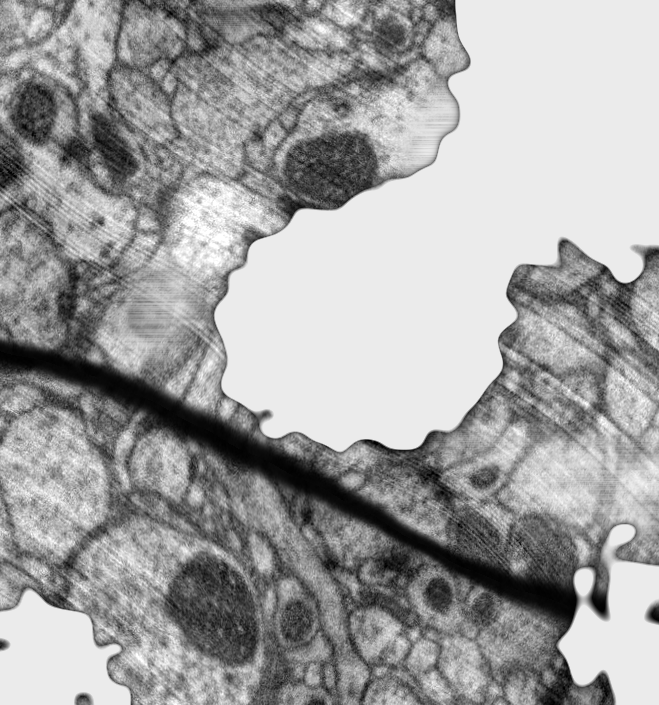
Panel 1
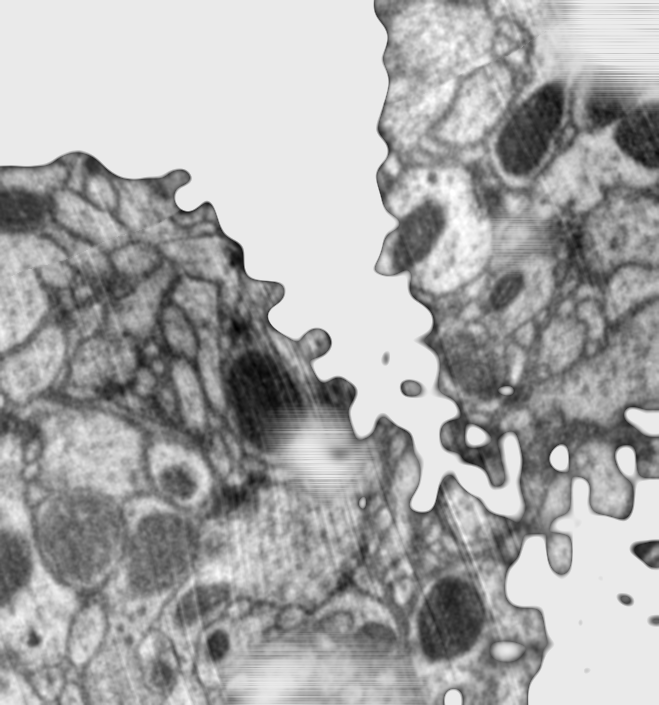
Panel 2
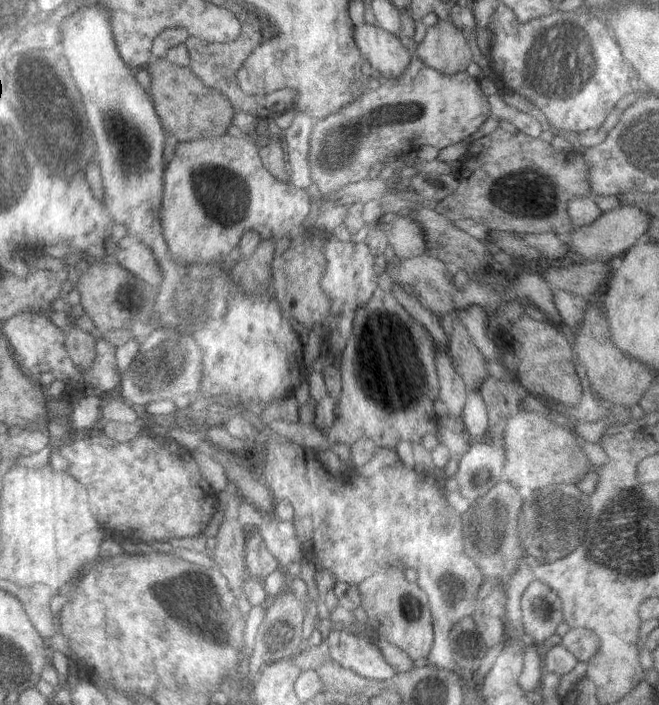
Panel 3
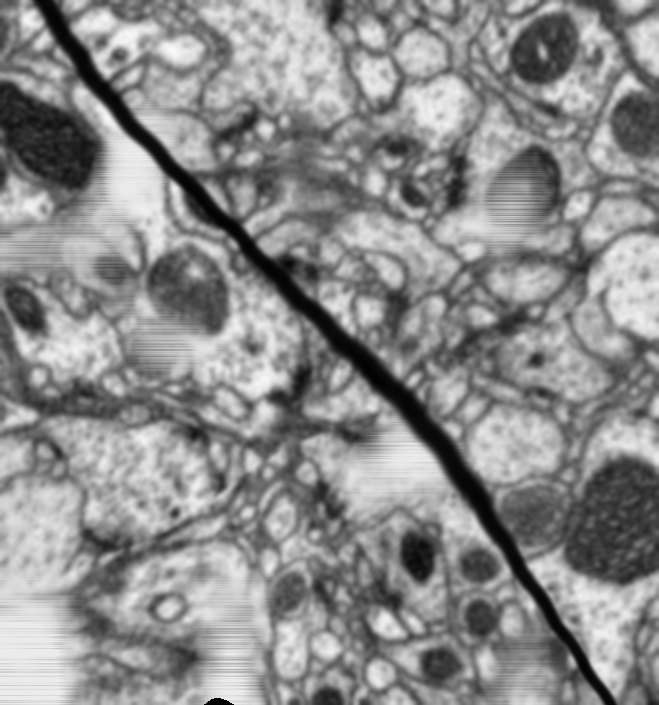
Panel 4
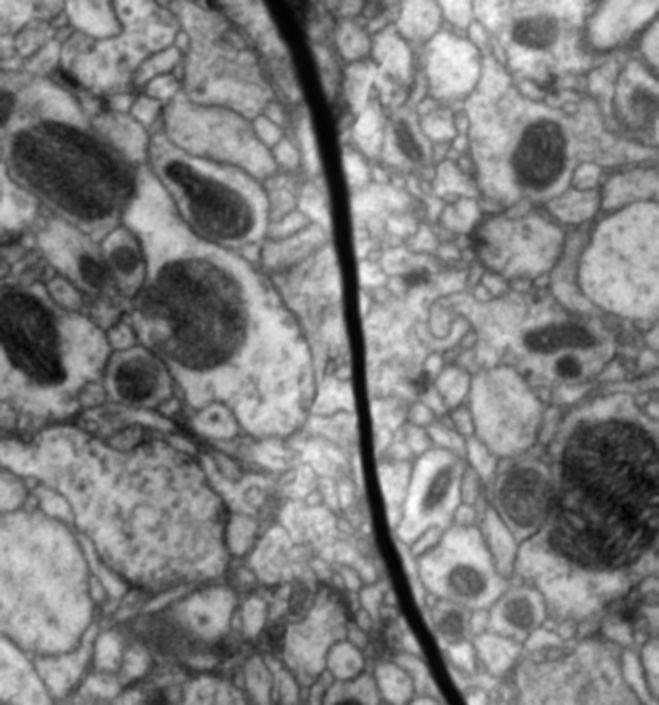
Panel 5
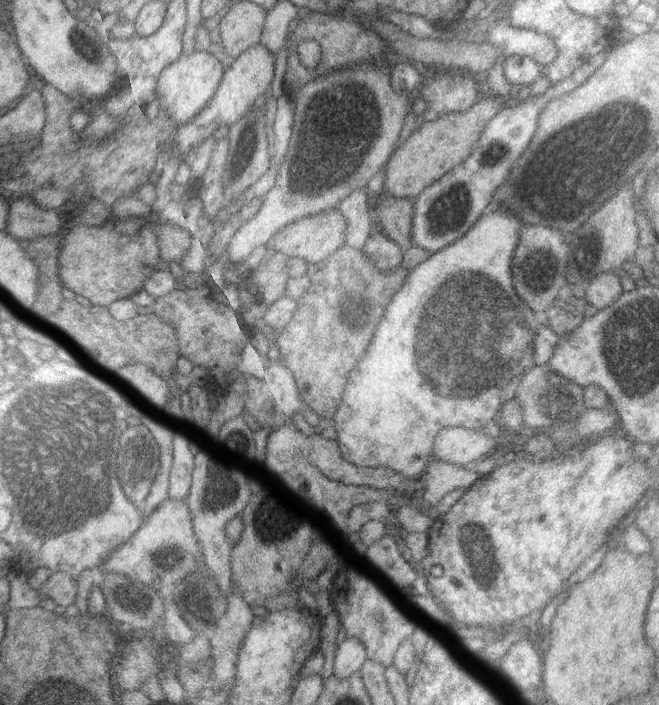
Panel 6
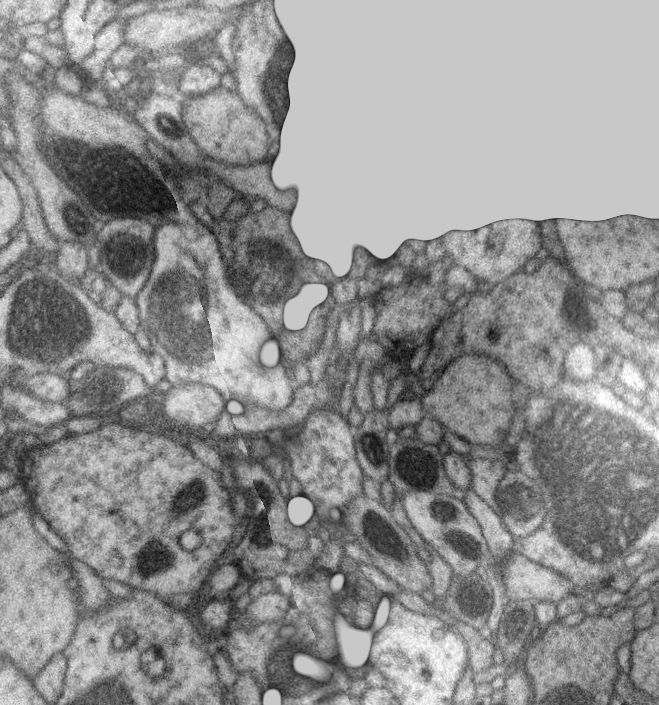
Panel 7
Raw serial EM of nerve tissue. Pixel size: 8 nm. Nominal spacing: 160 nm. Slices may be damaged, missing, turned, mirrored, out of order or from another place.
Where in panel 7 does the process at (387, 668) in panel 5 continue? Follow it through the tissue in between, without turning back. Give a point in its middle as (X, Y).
(380, 703)

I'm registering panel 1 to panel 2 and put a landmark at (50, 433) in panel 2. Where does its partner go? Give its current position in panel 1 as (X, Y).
(590, 452)

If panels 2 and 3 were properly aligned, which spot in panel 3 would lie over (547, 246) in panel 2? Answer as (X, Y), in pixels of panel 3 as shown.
(108, 282)

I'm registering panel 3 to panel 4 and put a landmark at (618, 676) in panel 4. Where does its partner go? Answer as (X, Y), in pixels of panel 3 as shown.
(618, 666)

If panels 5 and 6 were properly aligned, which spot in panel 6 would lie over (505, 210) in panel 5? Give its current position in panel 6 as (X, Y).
(112, 231)

